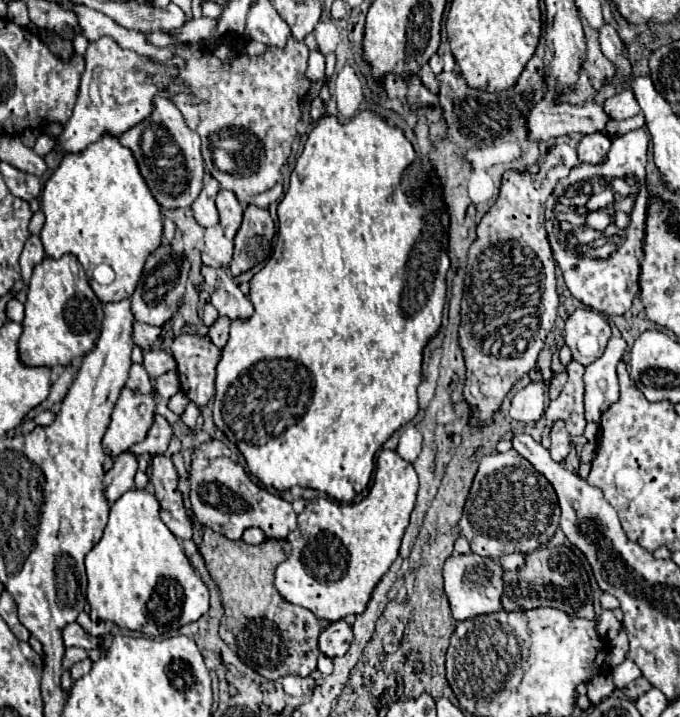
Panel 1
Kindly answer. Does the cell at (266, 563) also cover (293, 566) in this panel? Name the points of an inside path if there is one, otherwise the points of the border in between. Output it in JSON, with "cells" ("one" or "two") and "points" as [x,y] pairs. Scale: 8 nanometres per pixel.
{"cells":"two","points":[[287,539],[291,545],[291,553],[288,559],[280,563],[276,569],[275,586],[288,603],[304,607],[304,609],[312,611],[316,616]]}

